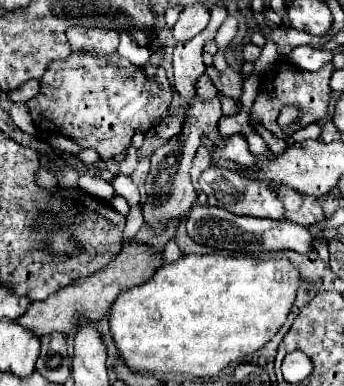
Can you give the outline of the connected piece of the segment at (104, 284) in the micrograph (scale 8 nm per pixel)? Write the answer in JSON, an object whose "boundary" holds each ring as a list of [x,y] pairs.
{"boundary":[[[134,242],[126,244],[122,248],[122,252],[112,262],[108,262],[108,266],[104,266],[102,270],[94,272],[92,276],[78,278],[76,282],[72,282],[64,290],[58,290],[56,294],[52,294],[48,300],[32,302],[28,312],[18,322],[22,326],[28,326],[30,330],[34,330],[40,336],[54,334],[54,332],[62,332],[62,334],[74,332],[76,316],[84,316],[90,322],[102,320],[108,314],[112,302],[116,300],[116,296],[120,292],[124,292],[124,290],[128,290],[132,286],[144,284],[154,274],[154,270],[158,270],[160,266],[162,266],[162,254],[160,252],[154,254],[150,248],[134,244]]]}

